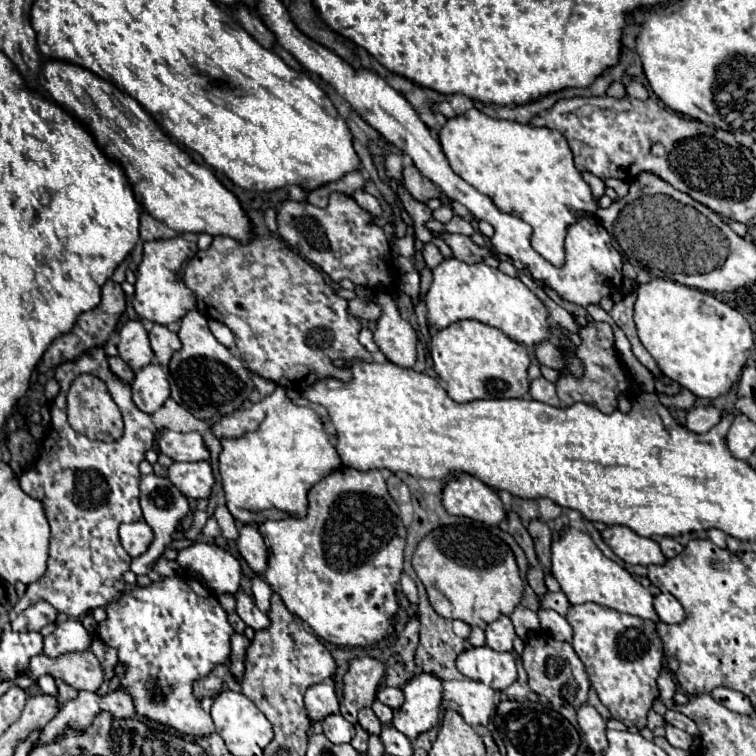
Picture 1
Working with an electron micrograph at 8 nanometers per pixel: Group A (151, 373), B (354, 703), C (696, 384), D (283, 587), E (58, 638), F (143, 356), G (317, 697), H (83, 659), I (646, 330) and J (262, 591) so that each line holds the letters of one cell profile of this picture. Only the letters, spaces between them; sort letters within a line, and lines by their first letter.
A
B
C I
D
E
F
G
H
J

